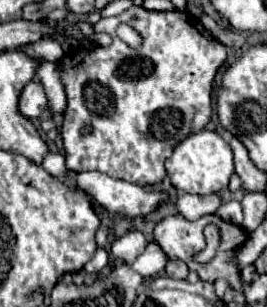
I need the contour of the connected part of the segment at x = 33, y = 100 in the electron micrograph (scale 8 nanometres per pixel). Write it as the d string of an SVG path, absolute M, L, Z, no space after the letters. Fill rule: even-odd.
M30 81L22 89L22 93L20 93L18 111L20 111L20 115L24 115L28 119L34 119L34 117L40 117L44 109L48 109L46 95L44 95L44 87L38 81Z

